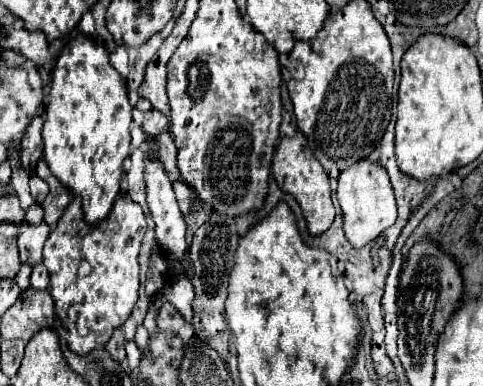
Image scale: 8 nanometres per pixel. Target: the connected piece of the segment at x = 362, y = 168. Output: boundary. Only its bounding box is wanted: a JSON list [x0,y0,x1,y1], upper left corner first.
[337,159,397,247]

